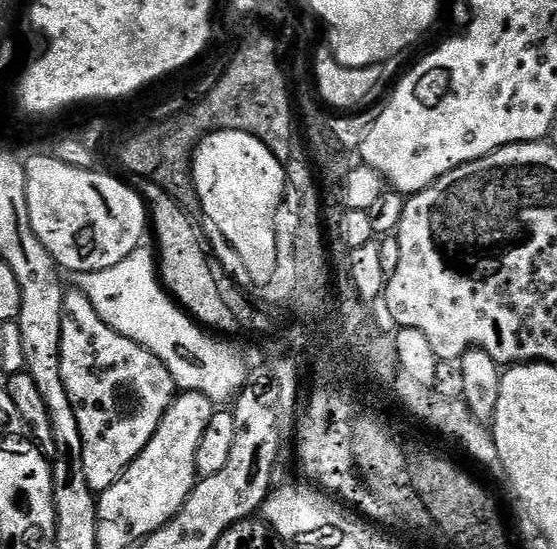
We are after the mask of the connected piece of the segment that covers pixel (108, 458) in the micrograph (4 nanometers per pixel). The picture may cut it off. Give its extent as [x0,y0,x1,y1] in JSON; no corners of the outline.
[61,287,179,495]

